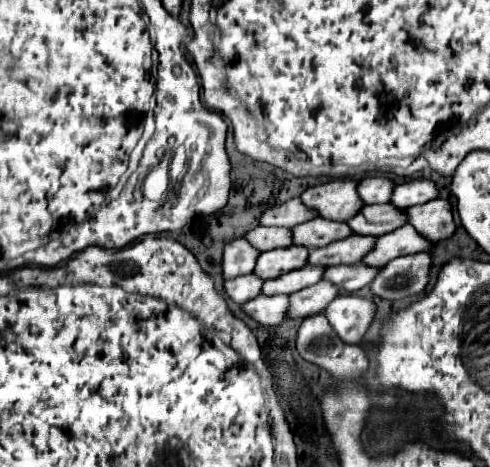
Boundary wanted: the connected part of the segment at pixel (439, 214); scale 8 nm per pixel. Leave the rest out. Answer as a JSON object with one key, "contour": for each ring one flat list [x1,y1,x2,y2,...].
{"contour":[[433,199,423,205,407,207,405,217,407,223,417,229,419,235,423,235,427,241,433,243,451,237,455,231,451,203,445,199]]}

